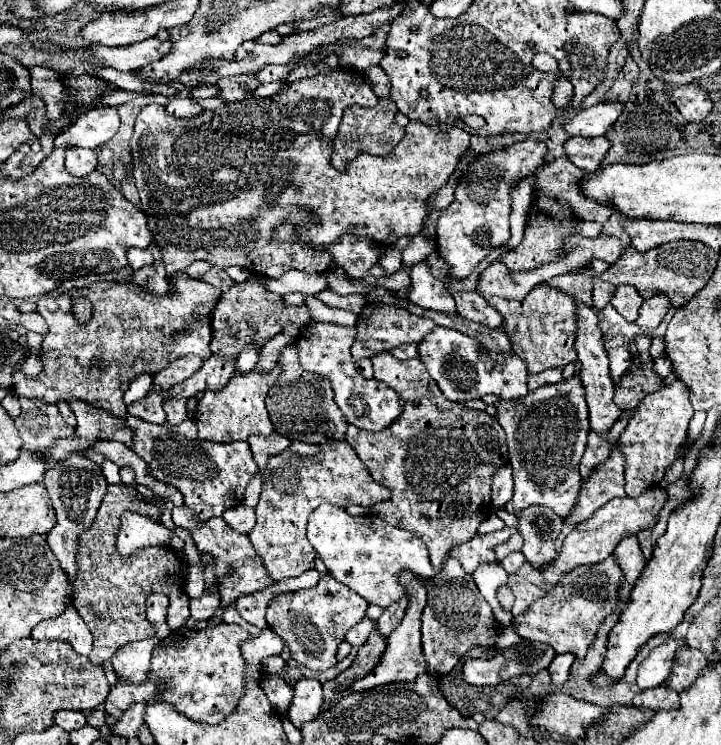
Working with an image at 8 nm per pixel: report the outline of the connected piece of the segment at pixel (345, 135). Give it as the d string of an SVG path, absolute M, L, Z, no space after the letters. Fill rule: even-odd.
M380 99L378 105L372 109L364 109L360 105L346 107L338 133L332 141L332 165L336 165L336 169L346 171L346 165L352 159L356 159L360 153L388 155L404 137L404 129L394 123L396 113L398 109L396 109L396 103L392 103L392 99Z

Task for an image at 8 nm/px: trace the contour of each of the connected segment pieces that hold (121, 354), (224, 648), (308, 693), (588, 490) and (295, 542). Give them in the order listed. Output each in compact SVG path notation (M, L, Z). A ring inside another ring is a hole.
M178 273L172 285L176 285L176 297L152 297L136 285L114 281L96 281L82 289L70 289L58 297L42 297L38 301L38 313L50 325L40 351L44 369L38 377L26 377L16 369L14 393L44 403L78 399L114 417L124 417L124 389L140 373L156 375L182 355L192 353L202 359L212 355L208 349L212 339L208 313L212 313L222 291L204 281L190 279L184 273ZM80 295L88 297L94 305L94 315L86 325L78 323L70 311L72 297Z
M218 623L202 631L188 627L172 631L152 653L148 681L144 685L116 685L108 699L120 711L126 711L132 703L164 701L192 721L208 725L222 723L224 717L236 709L244 691L244 659L240 655L240 643L248 637L250 635L244 629L228 623Z
M298 679L294 683L294 699L288 709L288 719L296 729L318 717L322 711L322 685L316 679Z
M616 443L610 445L610 457L606 463L598 465L590 479L582 483L580 497L576 503L576 513L566 519L566 523L576 525L584 519L590 519L596 509L614 497L626 497L624 493L624 455L616 449Z
M292 441L292 445L268 459L264 471L264 485L260 503L256 507L256 527L248 533L252 545L258 549L268 573L274 581L298 577L308 569L314 569L316 551L306 539L306 525L310 513L322 503L348 505L376 505L388 501L392 493L376 483L368 467L360 461L356 451L346 441L330 441L324 445L308 445Z

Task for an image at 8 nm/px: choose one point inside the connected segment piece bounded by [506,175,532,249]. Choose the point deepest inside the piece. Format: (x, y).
(521, 192)

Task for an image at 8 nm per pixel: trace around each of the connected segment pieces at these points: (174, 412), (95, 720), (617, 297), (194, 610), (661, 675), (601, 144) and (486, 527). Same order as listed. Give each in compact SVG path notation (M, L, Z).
M168 401L168 405L164 405L164 411L166 423L180 425L186 419L186 401Z
M98 705L92 709L92 713L86 717L86 725L94 727L94 729L100 729L104 725L104 705Z
M618 285L614 297L612 297L612 307L630 323L638 319L638 309L642 305L642 297L636 293L634 287L630 285Z
M214 585L214 593L204 593L200 599L190 601L190 617L194 621L204 621L214 615L214 609L218 609L220 597L218 597L218 585Z
M670 639L664 645L656 647L650 653L650 657L644 659L642 665L638 667L638 685L640 685L640 689L652 689L656 685L662 685L664 679L670 675L676 651L684 645L686 645L686 641L682 641L682 639Z
M570 137L564 143L566 157L580 167L582 171L596 171L610 149L610 141L606 137Z
M488 515L488 519L484 519L482 525L478 527L478 533L494 533L500 529L504 529L504 521L496 515Z

